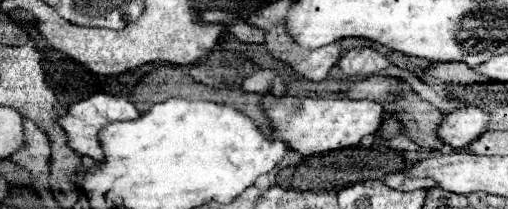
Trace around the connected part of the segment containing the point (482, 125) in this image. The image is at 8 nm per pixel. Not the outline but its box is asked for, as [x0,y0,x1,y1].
[438,108,490,150]

